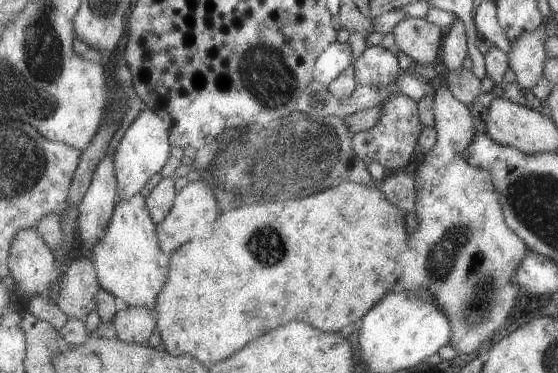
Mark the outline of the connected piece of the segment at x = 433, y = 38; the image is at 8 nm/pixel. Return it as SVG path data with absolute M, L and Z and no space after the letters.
M425 17L406 18L393 29L398 50L424 65L435 65L439 60L445 33L445 29Z

